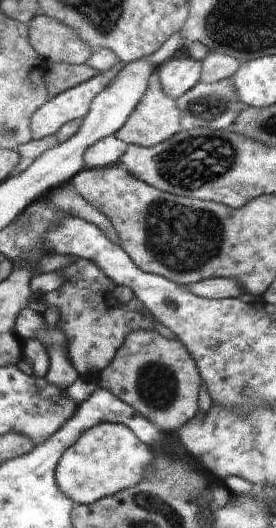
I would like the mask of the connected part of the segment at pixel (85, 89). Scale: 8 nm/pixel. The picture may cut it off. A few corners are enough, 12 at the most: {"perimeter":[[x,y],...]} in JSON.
{"perimeter":[[125,63],[51,97],[32,118],[36,140],[86,117]]}

